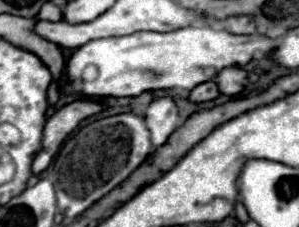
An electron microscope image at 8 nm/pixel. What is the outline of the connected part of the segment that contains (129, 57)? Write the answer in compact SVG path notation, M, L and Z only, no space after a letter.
M185 27L169 33L155 33L155 31L137 31L125 37L105 37L105 39L93 39L79 47L73 57L67 61L65 77L69 79L67 85L61 87L61 91L77 91L83 97L101 99L101 97L133 97L141 95L143 91L157 91L157 89L193 89L199 83L205 83L207 79L217 77L221 69L227 67L245 67L257 51L263 55L271 55L275 51L275 39L263 37L259 33L247 37L247 35L233 35L225 29L213 29L213 27Z

